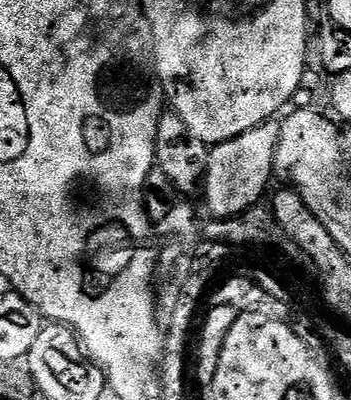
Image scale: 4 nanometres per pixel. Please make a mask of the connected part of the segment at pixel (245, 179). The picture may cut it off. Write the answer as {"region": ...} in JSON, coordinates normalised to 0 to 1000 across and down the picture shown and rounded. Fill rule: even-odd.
{"region":[[[746,318],[610,365],[593,400],[590,440],[581,448],[578,465],[578,488],[590,493],[590,513],[601,533],[595,538],[604,545],[652,548],[655,543],[672,543],[746,505],[744,493],[758,483],[778,448],[789,403],[783,333],[772,323],[778,320]]]}

